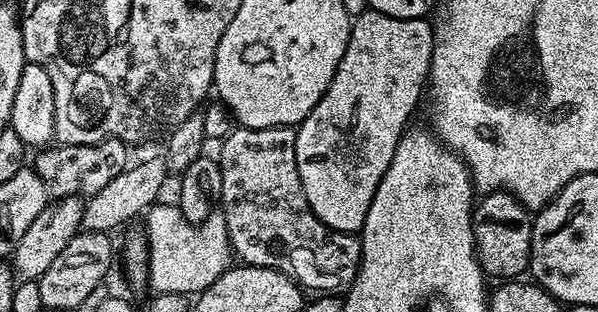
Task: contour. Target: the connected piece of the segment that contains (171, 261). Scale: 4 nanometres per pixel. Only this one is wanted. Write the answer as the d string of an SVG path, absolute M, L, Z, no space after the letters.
M156 204L146 211L147 227L147 280L155 294L177 292L198 296L217 276L231 269L233 251L227 225L222 213L213 212L202 225L193 223L183 215L178 205Z

